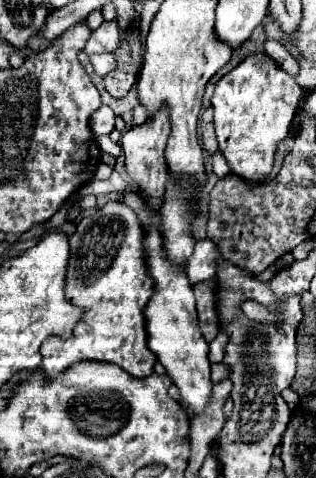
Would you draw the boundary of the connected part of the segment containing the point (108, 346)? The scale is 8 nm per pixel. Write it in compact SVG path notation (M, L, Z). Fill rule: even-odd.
M119 200L107 202L103 208L93 212L91 216L83 216L77 224L77 232L71 236L71 262L67 270L67 298L77 306L85 308L83 318L73 328L71 338L51 336L43 342L41 354L41 370L53 378L55 374L63 372L67 366L81 362L81 360L105 360L123 366L129 374L137 378L145 378L153 372L153 364L157 358L147 348L147 320L143 310L151 296L155 294L155 282L147 272L147 252L145 252L145 230L139 222L137 214Z

